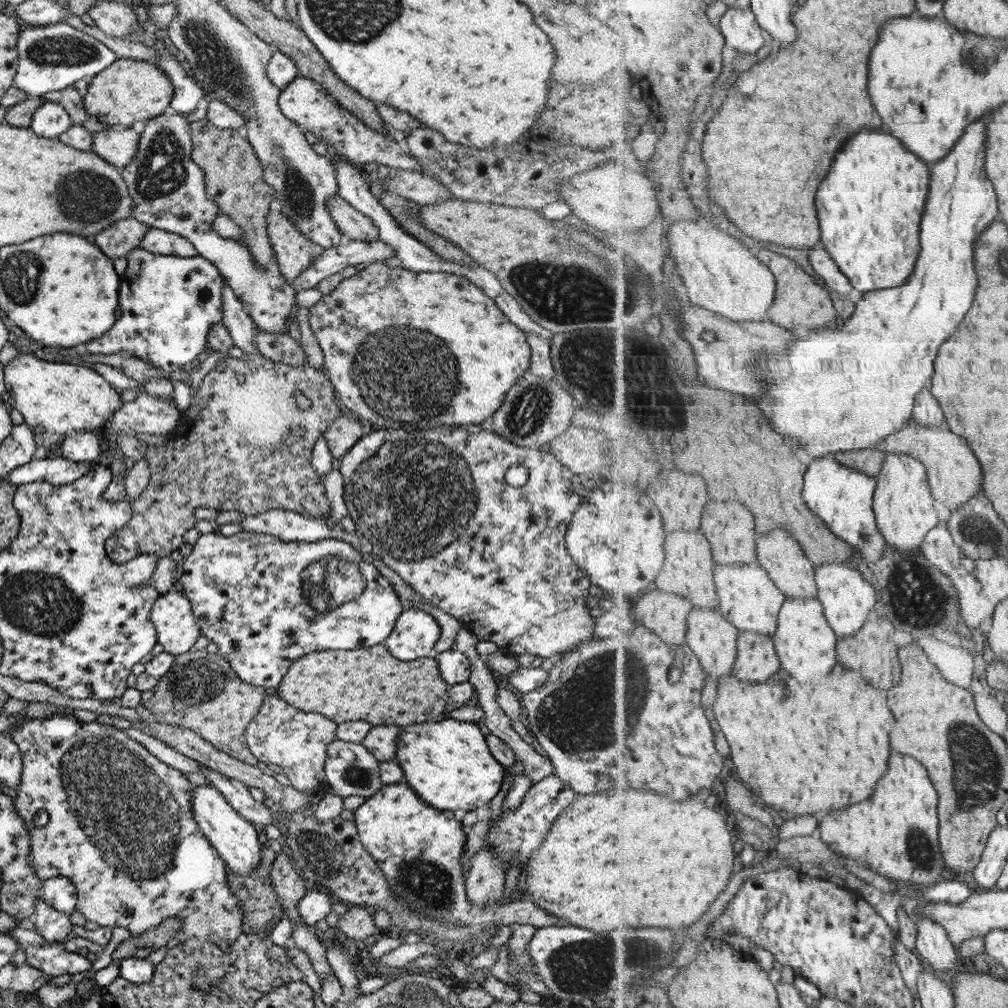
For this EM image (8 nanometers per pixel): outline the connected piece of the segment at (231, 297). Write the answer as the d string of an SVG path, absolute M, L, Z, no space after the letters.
M224 280L221 287L221 302L221 311L223 311L221 323L227 327L233 345L240 348L245 355L261 356L253 346L253 340L258 334L254 322L243 312L241 303Z

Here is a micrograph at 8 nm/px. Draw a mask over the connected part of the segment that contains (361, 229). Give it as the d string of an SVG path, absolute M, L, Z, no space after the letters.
M329 197L326 200L326 209L345 241L379 240L378 228L374 222L340 197Z

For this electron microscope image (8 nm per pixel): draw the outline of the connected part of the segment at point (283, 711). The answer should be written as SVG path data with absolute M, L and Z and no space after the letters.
M268 691L262 700L258 713L244 730L244 739L250 753L259 765L277 764L290 785L299 793L311 790L313 794L331 792L322 779L326 748L335 738L338 724L317 713L300 711L287 704L274 691Z

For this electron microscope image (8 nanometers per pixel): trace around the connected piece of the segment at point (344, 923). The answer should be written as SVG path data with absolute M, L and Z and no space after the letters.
M349 906L345 913L338 915L336 927L360 944L379 935L373 925L371 910L361 907Z

